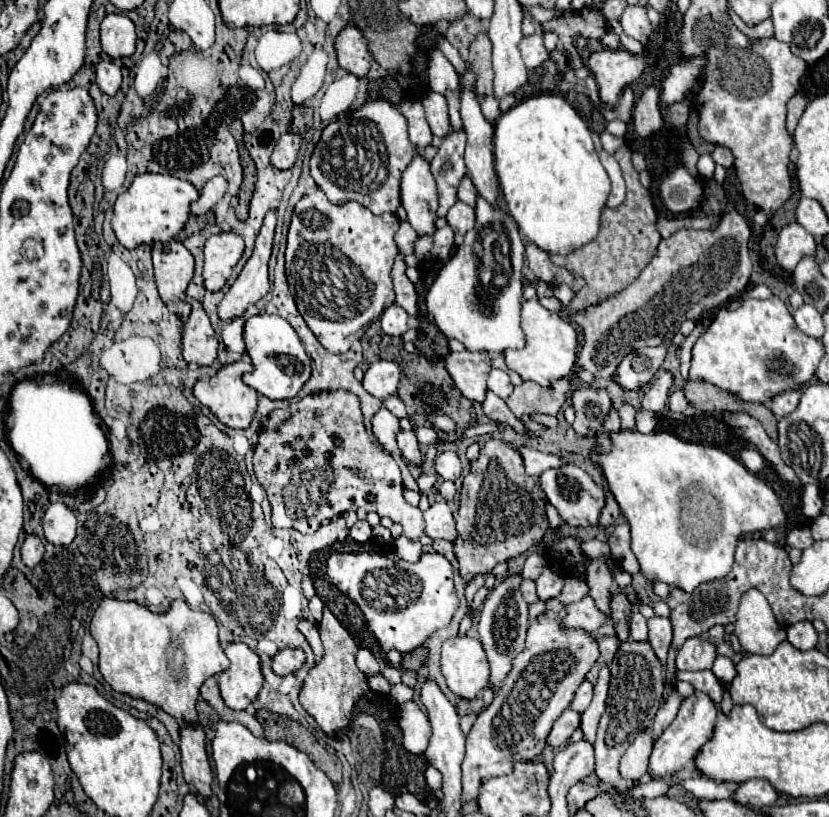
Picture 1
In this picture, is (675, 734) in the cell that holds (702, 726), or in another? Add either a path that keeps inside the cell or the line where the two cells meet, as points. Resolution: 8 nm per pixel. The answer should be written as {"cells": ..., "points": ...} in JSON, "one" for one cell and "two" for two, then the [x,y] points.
{"cells":"one","points":[[689,729]]}

